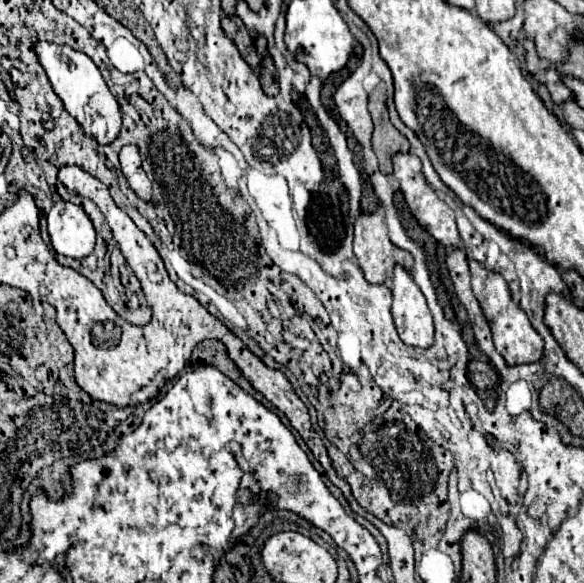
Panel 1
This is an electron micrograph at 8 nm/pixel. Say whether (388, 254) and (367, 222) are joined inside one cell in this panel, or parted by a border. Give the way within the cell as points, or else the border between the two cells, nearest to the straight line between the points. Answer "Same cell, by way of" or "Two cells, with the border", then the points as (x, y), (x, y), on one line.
Same cell, by way of (382, 237)

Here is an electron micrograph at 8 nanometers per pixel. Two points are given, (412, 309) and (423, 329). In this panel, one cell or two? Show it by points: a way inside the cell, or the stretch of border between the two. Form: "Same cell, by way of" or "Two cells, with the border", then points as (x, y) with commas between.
Same cell, by way of (414, 322)

